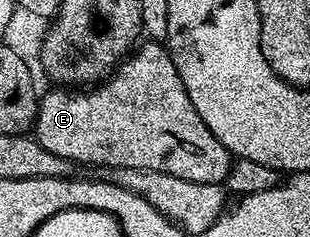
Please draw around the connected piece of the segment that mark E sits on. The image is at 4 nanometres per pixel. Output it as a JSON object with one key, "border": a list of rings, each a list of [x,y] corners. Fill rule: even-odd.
{"border":[[[159,41],[144,44],[143,48],[140,46],[132,50],[98,85],[90,89],[51,89],[55,91],[42,96],[39,111],[35,114],[33,137],[41,149],[49,149],[49,153],[68,159],[72,165],[84,163],[87,167],[104,169],[149,169],[181,177],[181,181],[223,183],[231,172],[231,152],[217,141],[217,137],[213,137],[213,133],[209,133],[209,125],[205,125],[205,121],[201,121],[201,113],[193,109],[189,93],[185,93],[185,85],[181,85],[181,73],[177,73],[177,65],[173,65],[166,46]]]}

